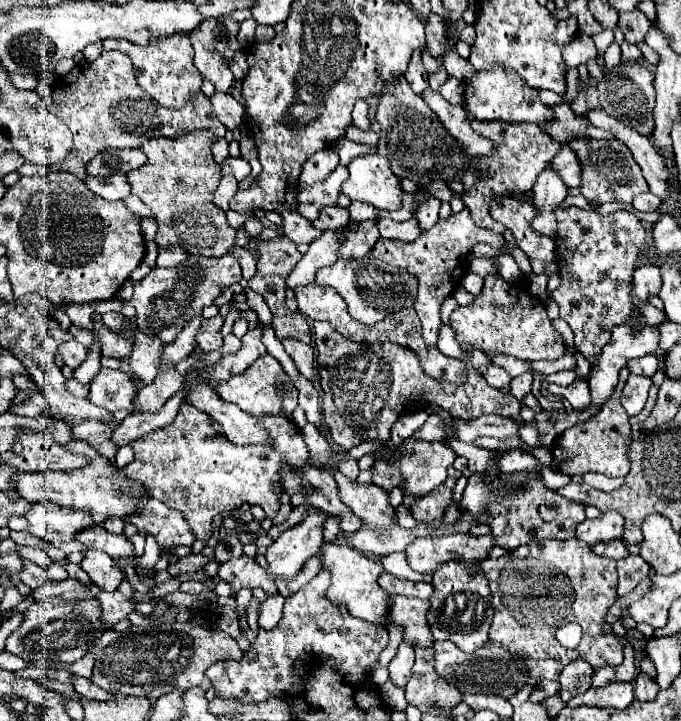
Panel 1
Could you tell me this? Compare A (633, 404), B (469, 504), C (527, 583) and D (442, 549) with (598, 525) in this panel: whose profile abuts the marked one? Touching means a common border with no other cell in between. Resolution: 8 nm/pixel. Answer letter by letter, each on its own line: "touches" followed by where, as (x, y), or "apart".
A: apart
B: touches (576, 526)
C: touches (583, 541)
D: apart

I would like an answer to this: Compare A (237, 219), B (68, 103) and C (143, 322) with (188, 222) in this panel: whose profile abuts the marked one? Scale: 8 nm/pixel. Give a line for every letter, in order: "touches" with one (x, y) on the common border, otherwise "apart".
A: touches (229, 223)
B: touches (181, 134)
C: touches (208, 256)

